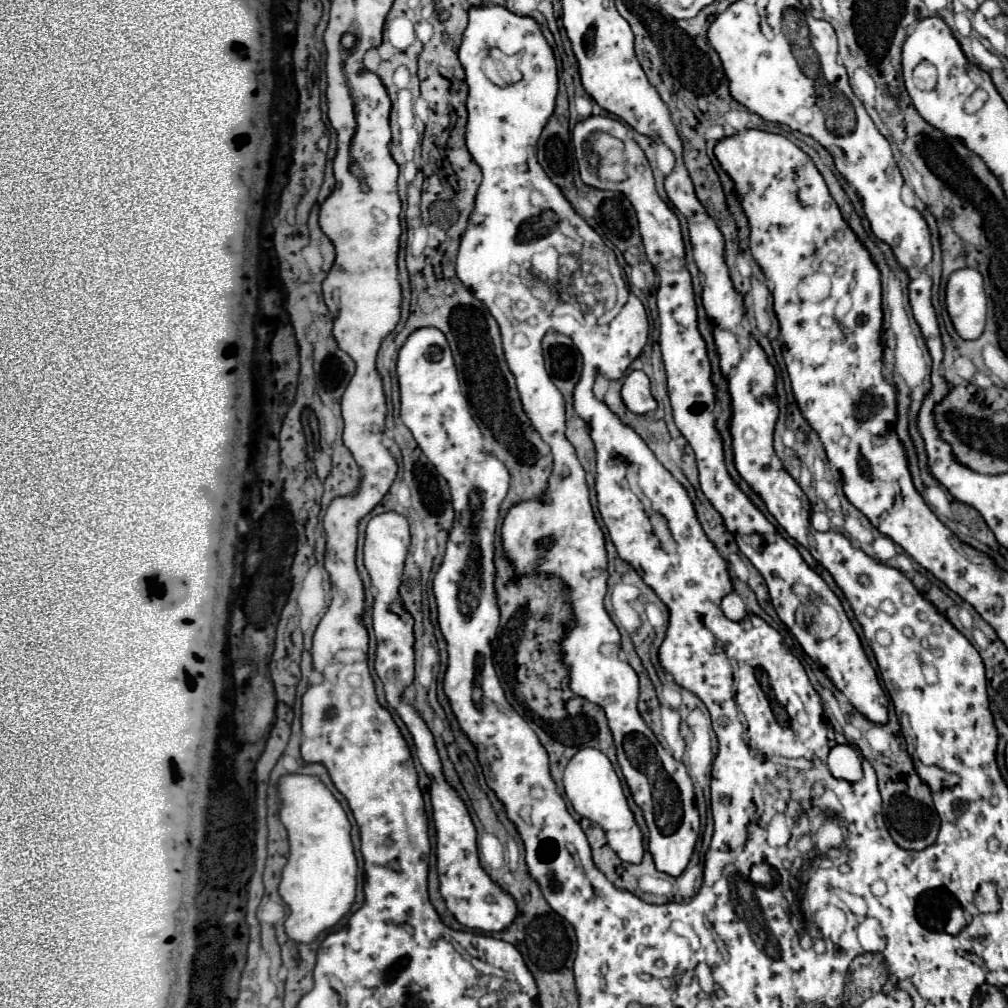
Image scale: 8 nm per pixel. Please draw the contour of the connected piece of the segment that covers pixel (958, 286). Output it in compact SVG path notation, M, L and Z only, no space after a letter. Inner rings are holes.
M955 271L946 284L945 303L957 333L963 339L977 339L986 323L987 297L979 271Z

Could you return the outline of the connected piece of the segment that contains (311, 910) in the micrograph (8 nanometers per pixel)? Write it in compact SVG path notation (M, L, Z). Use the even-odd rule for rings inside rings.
M285 775L279 783L279 795L283 801L279 819L289 839L289 859L279 885L279 895L291 909L285 931L297 943L311 943L353 905L357 860L351 845L351 823L333 793L315 775Z

